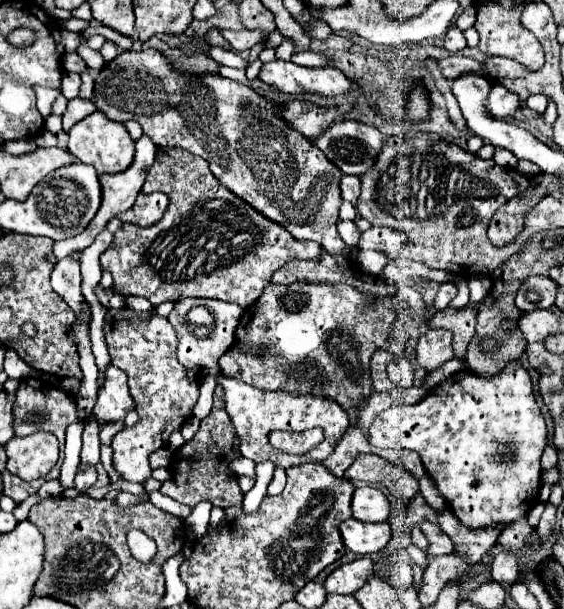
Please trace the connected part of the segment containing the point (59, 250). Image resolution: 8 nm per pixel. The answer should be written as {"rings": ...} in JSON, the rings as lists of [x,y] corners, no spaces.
{"rings":[[[144,134],[140,140],[136,140],[136,156],[134,156],[134,162],[132,162],[130,170],[124,170],[124,172],[120,172],[120,174],[102,174],[102,176],[100,176],[102,206],[100,206],[98,214],[92,218],[90,226],[88,226],[82,234],[78,234],[78,236],[74,236],[74,238],[70,238],[70,240],[62,240],[62,242],[56,242],[56,244],[54,244],[54,256],[56,256],[58,260],[64,258],[64,256],[68,256],[68,254],[74,252],[74,250],[84,250],[84,248],[88,248],[88,246],[94,242],[94,238],[106,228],[106,222],[108,222],[110,218],[114,218],[116,214],[128,210],[128,208],[134,204],[134,200],[136,200],[136,196],[140,194],[140,188],[142,188],[142,184],[144,184],[146,172],[148,172],[150,164],[152,164],[154,158],[156,158],[156,150],[158,150],[158,148],[156,148],[154,142],[150,140],[150,136]]]}

